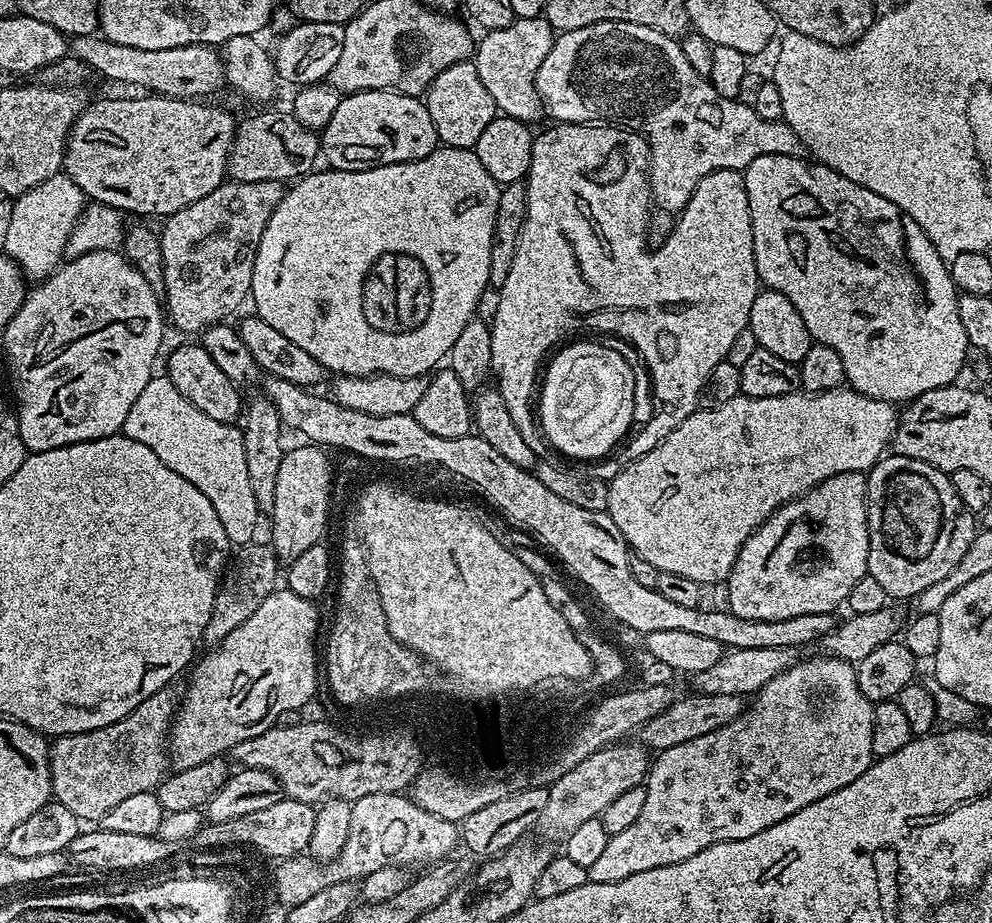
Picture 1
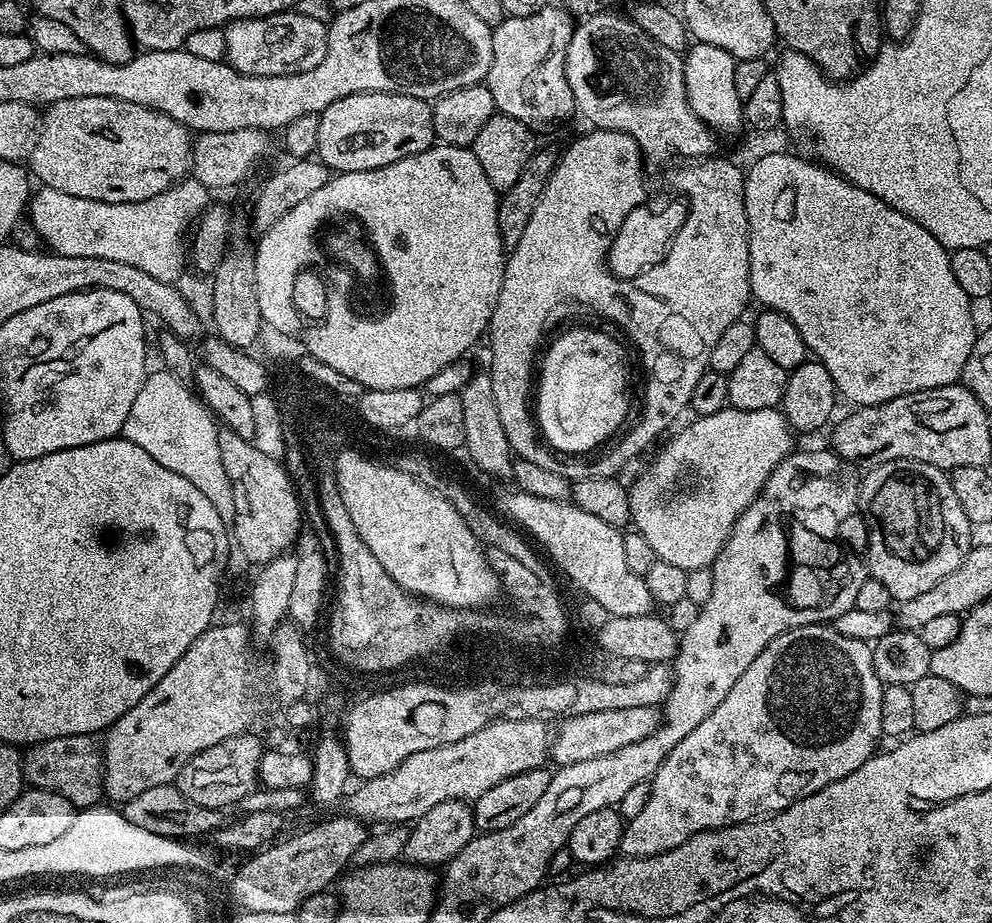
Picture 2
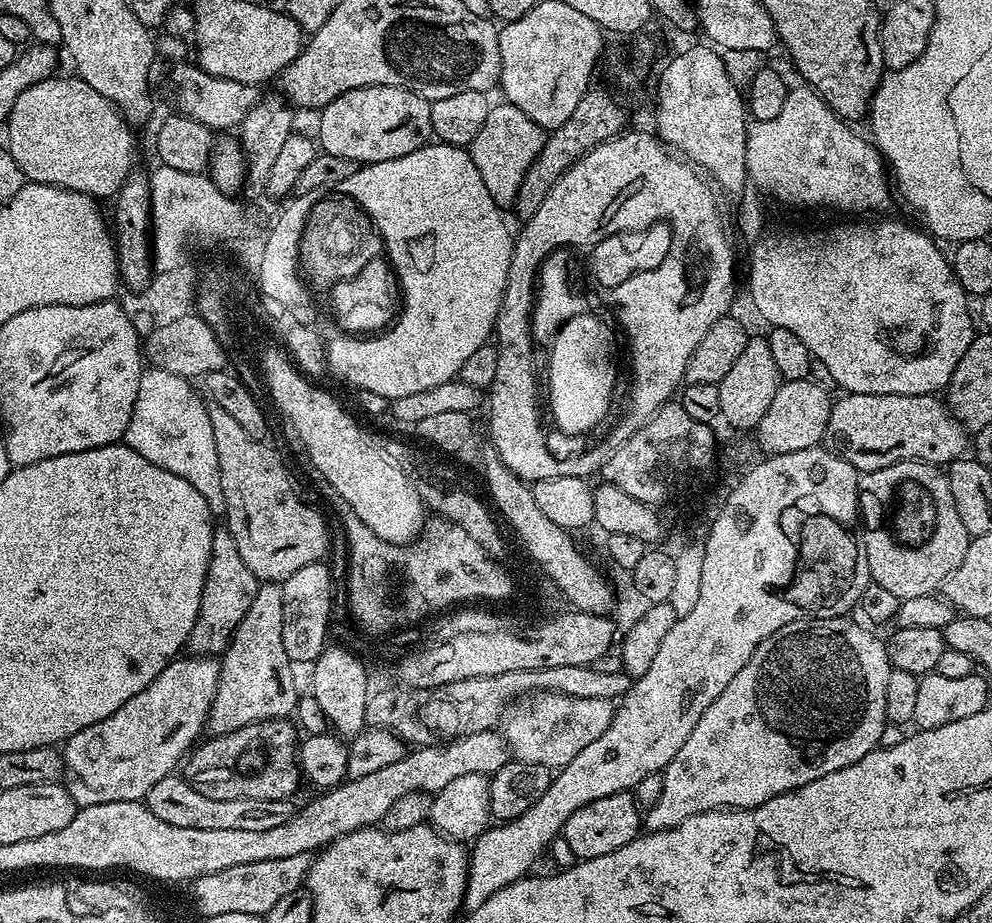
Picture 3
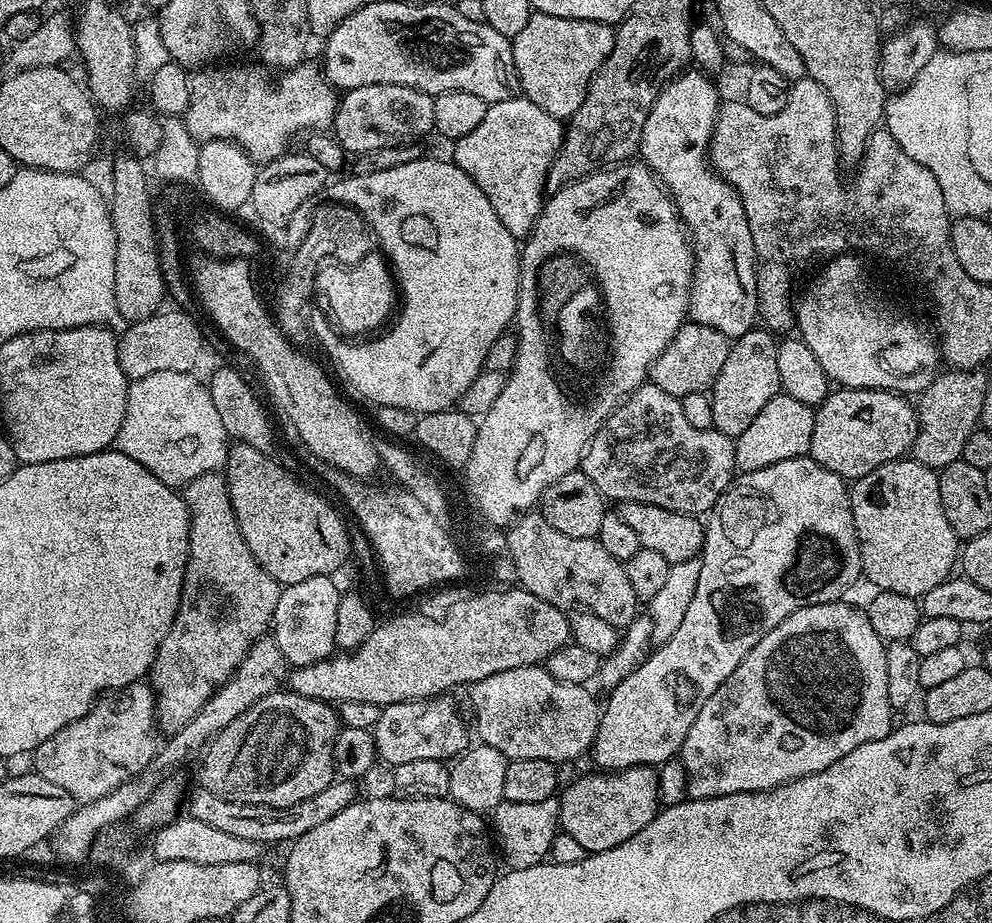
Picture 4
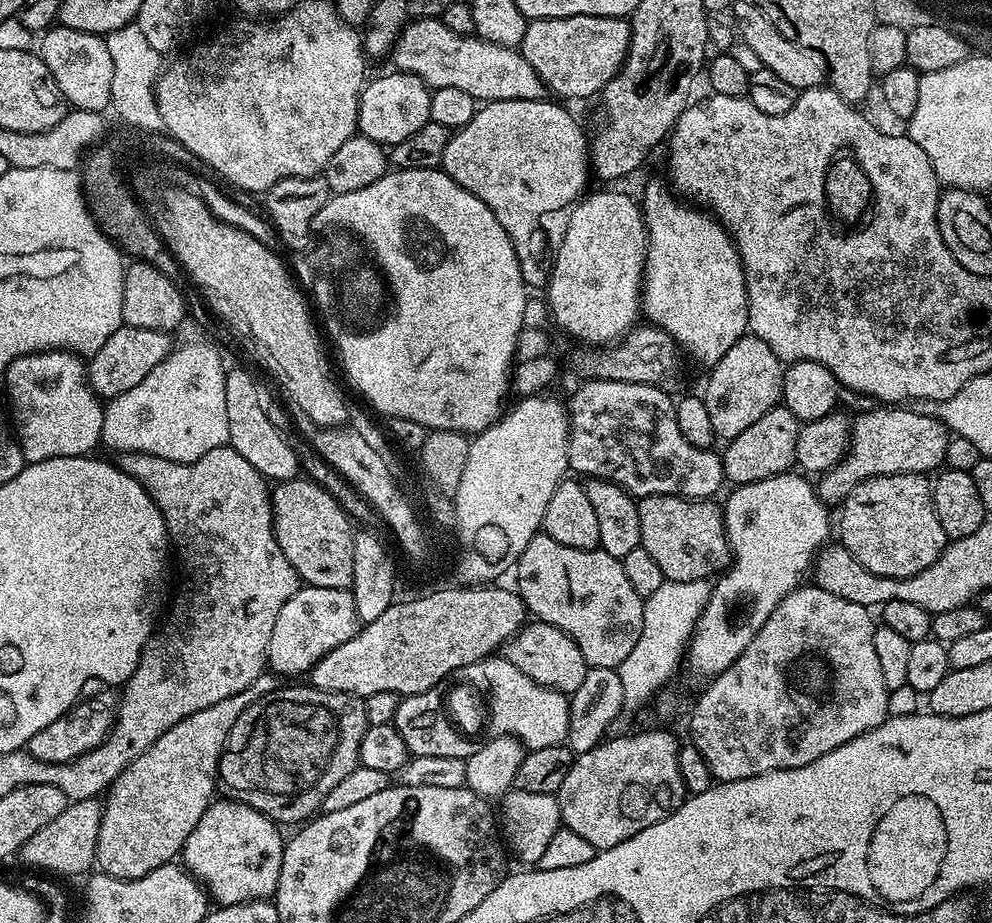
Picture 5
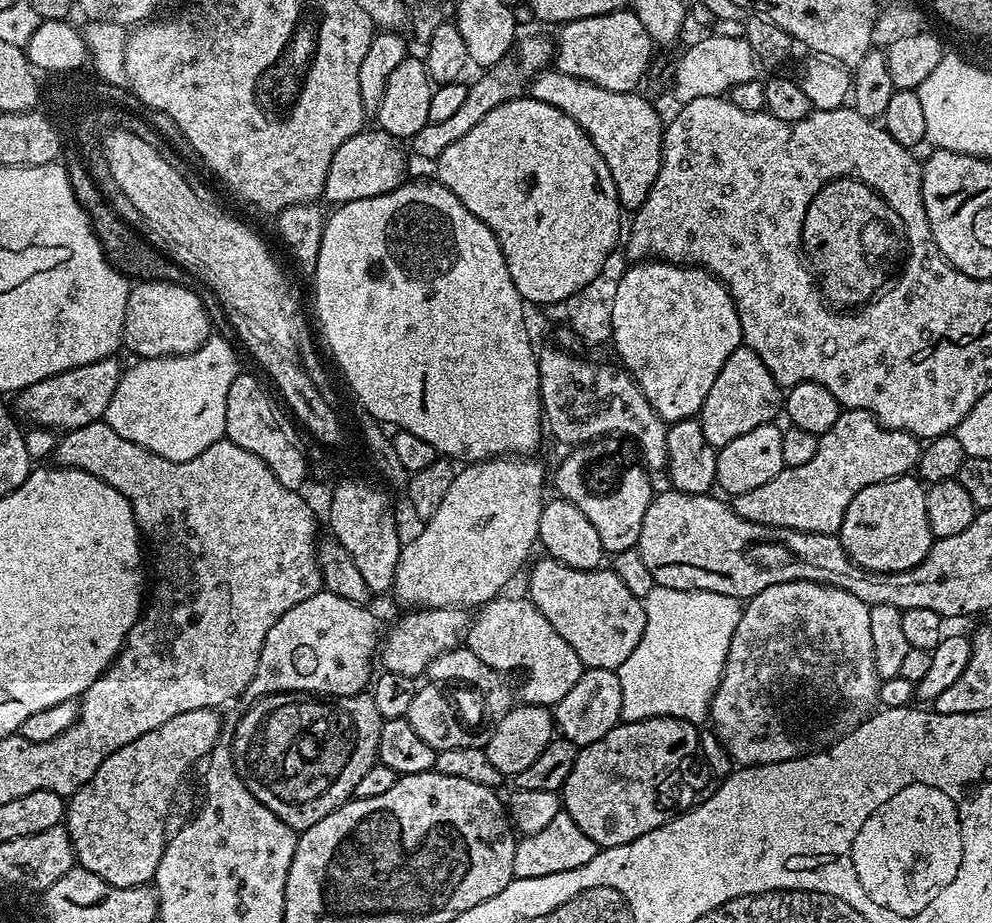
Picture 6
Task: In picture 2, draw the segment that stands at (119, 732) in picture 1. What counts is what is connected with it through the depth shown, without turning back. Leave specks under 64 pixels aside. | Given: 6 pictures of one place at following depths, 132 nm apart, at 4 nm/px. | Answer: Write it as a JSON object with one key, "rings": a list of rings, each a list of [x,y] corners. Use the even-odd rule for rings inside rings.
{"rings":[[[63,736],[33,744],[23,753],[24,779],[31,787],[62,794],[77,810],[94,808],[104,791],[102,748],[92,736]]]}

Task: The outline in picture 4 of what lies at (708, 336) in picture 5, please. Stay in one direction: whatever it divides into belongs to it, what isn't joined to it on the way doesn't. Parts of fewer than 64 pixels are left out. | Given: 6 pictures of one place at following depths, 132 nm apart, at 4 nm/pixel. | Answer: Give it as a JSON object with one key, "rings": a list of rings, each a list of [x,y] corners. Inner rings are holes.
{"rings":[[[685,70],[661,87],[654,106],[650,106],[650,114],[646,114],[646,126],[642,126],[638,156],[676,203],[676,210],[686,221],[694,245],[694,279],[688,299],[688,316],[695,323],[710,326],[726,337],[735,338],[746,334],[758,324],[760,303],[756,281],[756,251],[754,238],[750,238],[750,222],[746,222],[746,210],[738,194],[731,184],[727,184],[716,173],[708,159],[708,143],[712,141],[716,115],[722,103],[722,97],[708,80],[711,79],[699,70]]]}

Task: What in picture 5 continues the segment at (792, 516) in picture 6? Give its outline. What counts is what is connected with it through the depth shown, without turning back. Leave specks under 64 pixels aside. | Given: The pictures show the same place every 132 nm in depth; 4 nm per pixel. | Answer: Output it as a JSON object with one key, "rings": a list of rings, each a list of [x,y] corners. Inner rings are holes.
{"rings":[[[908,406],[872,407],[876,408],[851,421],[852,437],[848,440],[848,451],[834,467],[819,477],[820,497],[829,506],[839,505],[850,494],[850,490],[854,490],[854,486],[875,476],[907,472],[932,474],[944,464],[950,433],[935,415],[911,412]]]}

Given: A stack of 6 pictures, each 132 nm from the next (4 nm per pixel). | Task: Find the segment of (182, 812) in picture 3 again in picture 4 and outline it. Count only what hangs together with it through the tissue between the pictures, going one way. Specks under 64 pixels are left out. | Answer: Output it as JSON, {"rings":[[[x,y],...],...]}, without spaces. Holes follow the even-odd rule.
{"rings":[[[343,778],[333,779],[326,790],[318,790],[310,798],[302,802],[294,802],[294,806],[266,806],[265,804],[247,804],[246,802],[230,802],[230,798],[218,798],[218,794],[210,794],[206,789],[197,787],[196,793],[186,800],[187,815],[198,822],[207,822],[225,834],[235,834],[238,838],[250,838],[250,842],[258,842],[262,846],[268,844],[284,844],[302,838],[306,830],[314,830],[314,826],[322,826],[322,822],[334,818],[334,814],[342,814],[346,806],[350,806],[358,798],[357,781]]]}

